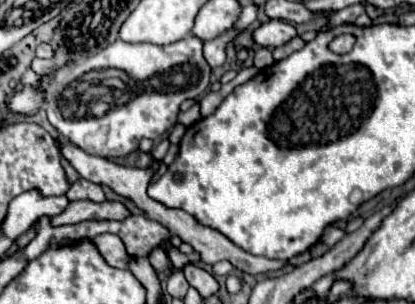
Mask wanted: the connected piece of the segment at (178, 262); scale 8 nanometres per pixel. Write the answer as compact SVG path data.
M172 245L168 246L168 256L174 268L182 269L186 263L196 263L200 261L200 256L196 252L192 252L190 255L183 254L179 249L174 248Z

